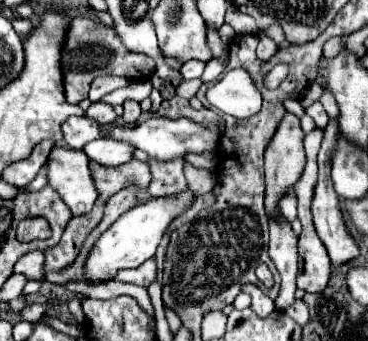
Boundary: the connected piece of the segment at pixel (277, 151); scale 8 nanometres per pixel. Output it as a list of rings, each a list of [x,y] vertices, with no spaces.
[[[285,113],[285,119],[281,119],[273,139],[269,141],[267,149],[265,149],[265,207],[267,207],[267,215],[277,213],[277,205],[279,199],[287,193],[289,187],[293,187],[297,183],[297,179],[301,177],[301,171],[305,167],[305,151],[303,151],[303,131],[299,125],[299,117],[295,117],[293,113]]]

